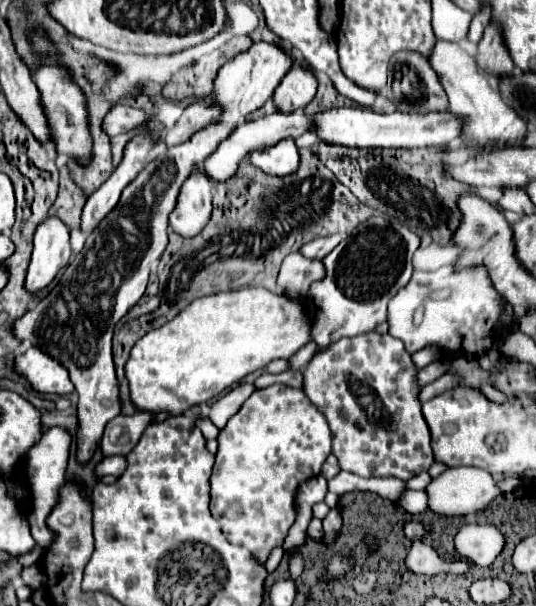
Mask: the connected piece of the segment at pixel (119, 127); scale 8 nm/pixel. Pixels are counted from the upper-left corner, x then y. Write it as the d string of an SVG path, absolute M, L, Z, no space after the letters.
M114 105L102 121L102 131L108 137L114 137L120 133L128 133L130 129L142 125L144 121L146 121L144 111L134 109L134 107L126 107L126 105Z

